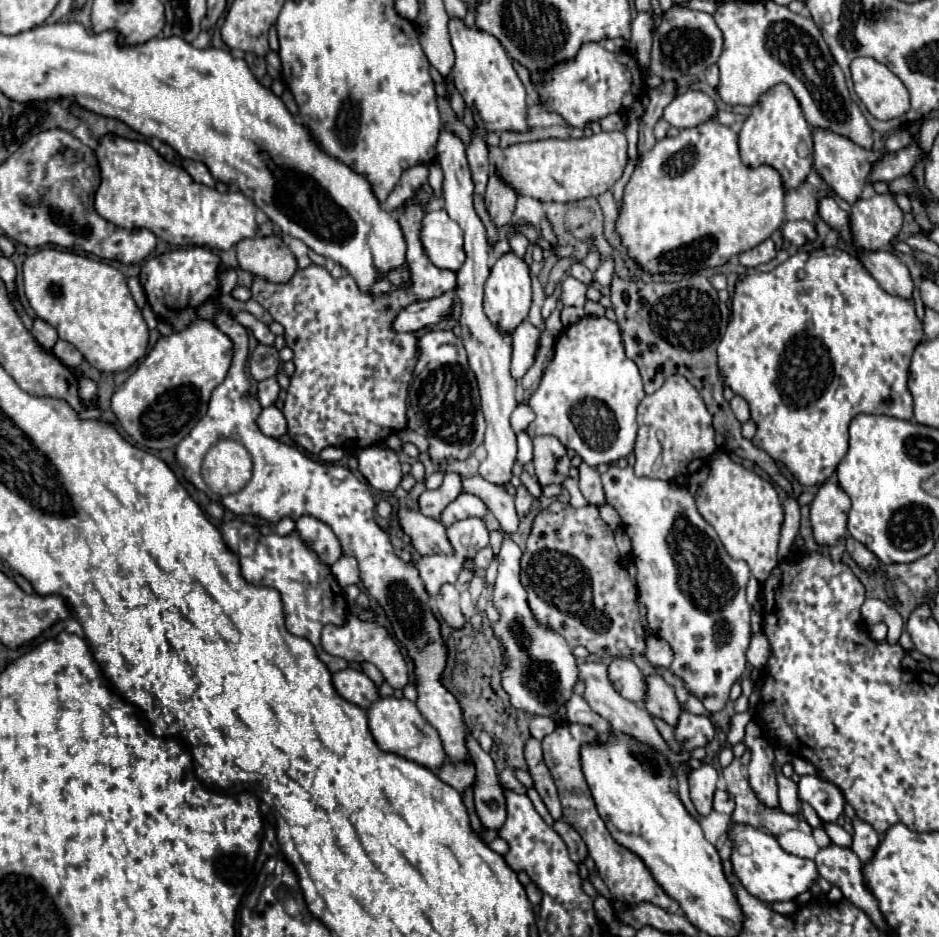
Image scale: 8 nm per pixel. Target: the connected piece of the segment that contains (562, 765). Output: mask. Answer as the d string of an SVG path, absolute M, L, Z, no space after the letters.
M561 724L555 728L553 734L545 736L543 740L543 756L545 756L545 764L555 780L555 786L559 790L559 798L561 798L561 806L563 806L563 818L565 822L569 822L585 840L589 856L593 858L599 876L603 878L603 882L607 884L607 888L611 890L611 894L617 900L625 900L627 904L635 904L635 902L651 902L657 904L659 908L667 910L667 912L679 912L679 904L669 898L661 886L655 882L655 878L651 876L651 872L647 870L647 866L643 864L643 860L639 856L635 856L633 852L629 852L627 848L621 848L613 836L607 832L603 820L597 814L595 802L591 798L591 792L585 784L583 772L581 772L581 764L579 764L579 746L585 742L591 742L597 738L597 732L591 730L589 726L581 726L581 724Z

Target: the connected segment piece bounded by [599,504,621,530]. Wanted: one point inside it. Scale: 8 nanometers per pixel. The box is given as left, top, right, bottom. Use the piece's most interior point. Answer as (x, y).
(608, 514)

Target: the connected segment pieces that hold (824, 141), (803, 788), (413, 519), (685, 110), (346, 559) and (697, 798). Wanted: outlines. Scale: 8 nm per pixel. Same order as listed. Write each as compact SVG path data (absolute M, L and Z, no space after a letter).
M813 128L813 142L815 142L813 166L815 166L817 174L823 178L823 182L827 186L831 186L831 190L839 198L843 198L849 204L853 204L861 196L861 190L865 186L867 174L873 168L873 164L879 162L887 154L885 150L865 150L865 148L853 144L849 138L839 136L831 130L823 130L823 128Z
M819 776L799 778L799 800L809 802L823 822L835 822L845 810L843 792Z
M399 508L397 520L401 524L401 530L411 538L413 548L421 556L453 552L453 548L449 548L449 542L445 540L445 526L441 522L435 522L423 516L419 510L409 508Z
M687 90L685 94L677 96L667 108L665 108L665 120L679 128L693 128L707 120L713 120L717 116L717 104L711 96L699 92L699 90Z
M341 556L331 568L333 568L333 576L337 578L337 582L343 588L359 582L359 568L357 568L357 560L353 556Z
M701 764L701 768L691 770L689 774L689 792L691 802L699 814L709 814L713 810L713 794L717 790L719 774L711 764Z

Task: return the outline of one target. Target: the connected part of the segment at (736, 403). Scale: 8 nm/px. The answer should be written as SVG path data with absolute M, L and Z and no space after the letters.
M735 396L731 400L731 410L733 410L733 414L737 416L739 422L747 422L749 420L749 404L741 396Z

